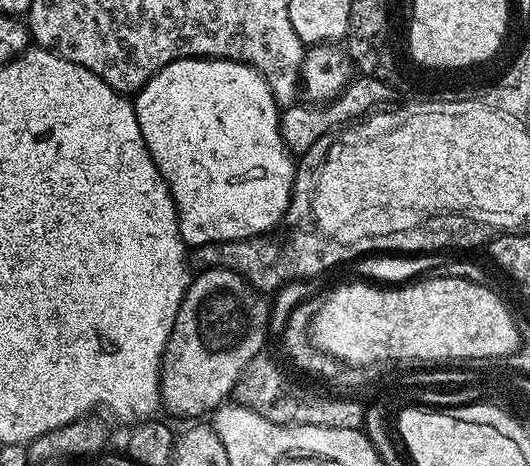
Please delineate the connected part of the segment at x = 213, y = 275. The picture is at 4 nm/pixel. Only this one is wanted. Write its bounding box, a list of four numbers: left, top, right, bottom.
[162,266,266,416]

